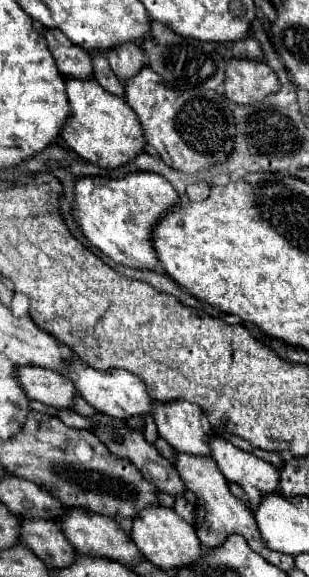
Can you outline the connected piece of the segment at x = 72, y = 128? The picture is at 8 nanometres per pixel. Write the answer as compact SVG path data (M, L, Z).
M65 77L65 91L69 99L69 117L63 123L63 141L83 159L103 167L115 169L129 163L137 153L143 151L143 131L133 109L117 95L111 95L95 79L73 79Z

